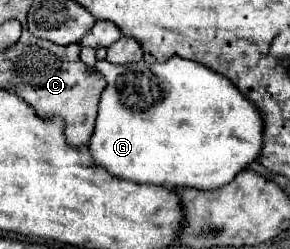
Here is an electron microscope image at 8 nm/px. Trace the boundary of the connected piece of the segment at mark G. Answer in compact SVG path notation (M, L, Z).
M173 56L167 62L147 64L141 60L123 66L97 60L95 68L109 84L101 94L99 116L89 148L95 162L113 176L169 188L213 190L229 184L241 170L257 162L263 146L261 112L247 102L247 98L223 74L179 56Z

